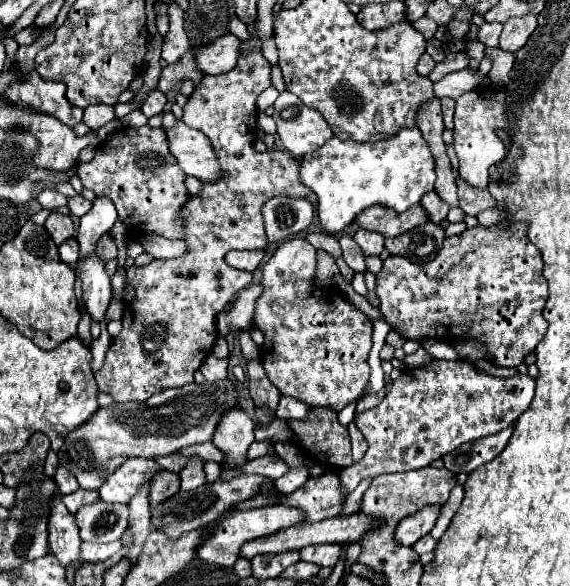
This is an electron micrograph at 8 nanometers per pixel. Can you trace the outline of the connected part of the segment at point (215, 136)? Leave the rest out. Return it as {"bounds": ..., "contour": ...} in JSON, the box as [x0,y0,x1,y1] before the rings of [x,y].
{"bounds":[94,53,310,401],"contour":[[[242,53],[238,57],[238,63],[232,71],[224,75],[210,75],[204,77],[194,93],[188,97],[188,103],[184,105],[184,117],[182,121],[202,131],[216,151],[216,157],[226,171],[226,175],[216,183],[208,185],[204,183],[204,189],[198,197],[190,197],[186,203],[186,243],[188,253],[178,259],[156,259],[154,263],[146,267],[132,265],[128,269],[128,279],[136,287],[136,299],[126,305],[124,317],[122,317],[122,331],[116,339],[112,339],[110,349],[106,353],[104,367],[94,375],[98,389],[108,393],[114,401],[146,401],[150,395],[156,395],[158,391],[170,389],[170,387],[184,387],[188,383],[194,383],[194,371],[204,363],[204,359],[210,355],[214,341],[216,341],[216,315],[224,311],[224,307],[230,303],[230,299],[252,283],[252,273],[240,271],[230,267],[224,257],[226,253],[234,249],[262,249],[266,247],[266,235],[264,235],[264,223],[262,223],[262,205],[266,199],[288,195],[288,197],[306,197],[310,195],[310,189],[298,179],[298,159],[290,155],[288,151],[264,151],[258,153],[254,149],[254,141],[258,137],[258,125],[256,125],[256,99],[258,95],[268,89],[270,83],[270,63],[258,53]]]}

